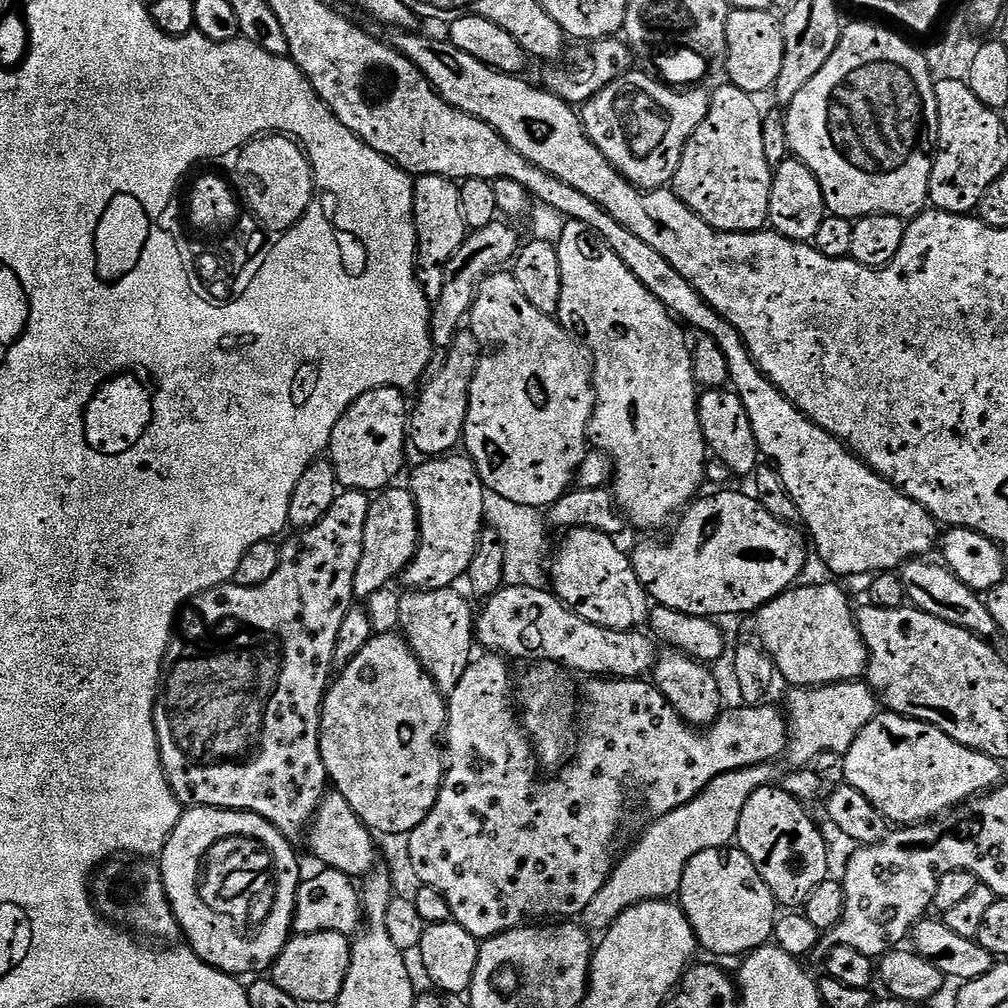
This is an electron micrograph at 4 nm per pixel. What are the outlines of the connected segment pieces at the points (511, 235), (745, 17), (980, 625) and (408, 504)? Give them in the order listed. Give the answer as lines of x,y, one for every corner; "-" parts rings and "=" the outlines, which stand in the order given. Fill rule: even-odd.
503,222
475,229
464,237
464,244
458,250
458,254
454,254
454,258
450,258
446,266
446,282
442,282
442,294
434,304
430,323
432,343
437,349
447,350
452,347
453,339
463,325
460,323
463,320
465,323
466,317
472,311
472,303
480,283
493,272
499,272
505,266
511,265
521,244
522,240
516,237
515,230
=
762,10
729,11
726,22
727,79
744,92
761,94
773,87
782,71
784,38
781,17
775,11
=
928,558
909,560
899,569
898,574
902,578
902,586
906,590
911,607
920,608
926,614
934,614
934,618
942,618
942,622
950,622
962,630
973,632
975,636
995,637
996,623
981,593
963,584
943,563
931,564
930,561
=
396,487
386,488
372,500
363,534
362,559
354,578
353,595
357,599
367,600
378,589
393,583
393,578
403,573
416,553
419,540
416,500
409,489

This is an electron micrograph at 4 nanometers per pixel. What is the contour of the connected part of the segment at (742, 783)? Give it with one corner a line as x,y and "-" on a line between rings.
768,766
743,768
737,772
727,772
716,776
704,791
699,792
690,802
686,802
686,806
653,819
652,825
645,830
644,837
625,856
623,853
617,859
606,886
602,886
602,890
598,890
598,894
594,894
594,902
590,902
590,906
586,906
586,910
582,914
583,927
589,933
603,934
623,912
630,910
636,904
640,904
644,900
666,900
675,897
682,882
683,871
696,854
711,848
727,848
735,841
738,818
742,818
742,806
746,806
750,794
754,794
754,790
765,787
771,781
768,780
772,776
770,769
771,767

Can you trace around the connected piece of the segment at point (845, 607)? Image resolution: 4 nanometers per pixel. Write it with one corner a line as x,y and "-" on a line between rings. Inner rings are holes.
808,584
805,588
800,587
793,587
791,590
781,594
781,596
775,596
769,604
763,604
761,608
756,609
754,613
754,619
756,621
752,624
753,630
756,631
754,633
755,639
771,654
772,660
776,664
777,673
783,679
785,676
790,682
789,685
798,688
815,688
825,684
847,684
849,682
859,681
868,671
868,647
864,645
860,627
856,625
856,612
854,611
854,607
852,608
851,602
848,601
847,594
836,584

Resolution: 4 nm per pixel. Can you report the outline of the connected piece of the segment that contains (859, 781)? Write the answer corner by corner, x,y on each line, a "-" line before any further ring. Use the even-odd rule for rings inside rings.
881,711
856,735
854,742
843,753
843,779
854,790
862,790
866,798
888,821
896,826
911,826
931,822
941,814
961,805
965,800
995,789
1001,783
1001,761
990,758
973,748
954,742
938,726
930,726
921,720
911,720
896,712

